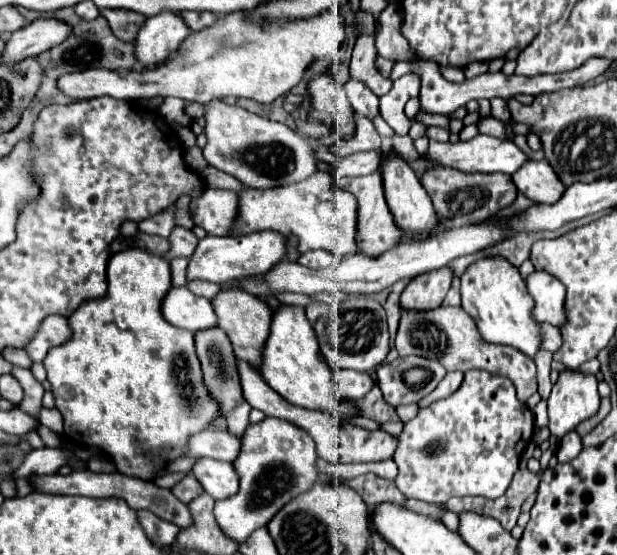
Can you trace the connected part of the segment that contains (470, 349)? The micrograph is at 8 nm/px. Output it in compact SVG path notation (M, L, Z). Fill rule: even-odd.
M439 306L429 312L405 312L401 310L401 322L399 332L395 338L395 348L399 356L423 356L437 360L447 370L487 370L499 376L509 378L517 388L517 398L521 402L527 402L531 394L537 392L537 378L535 378L535 362L527 356L521 356L515 348L495 346L485 340L481 340L481 334L477 332L477 326L473 324L473 318L459 306Z

